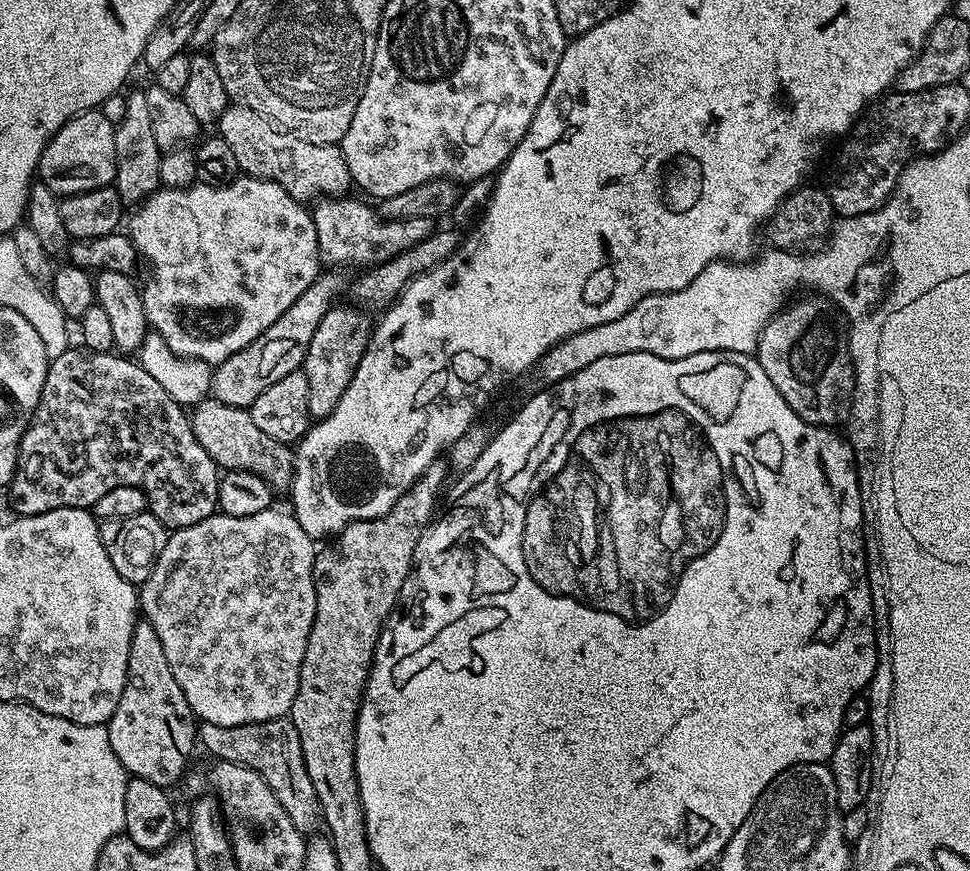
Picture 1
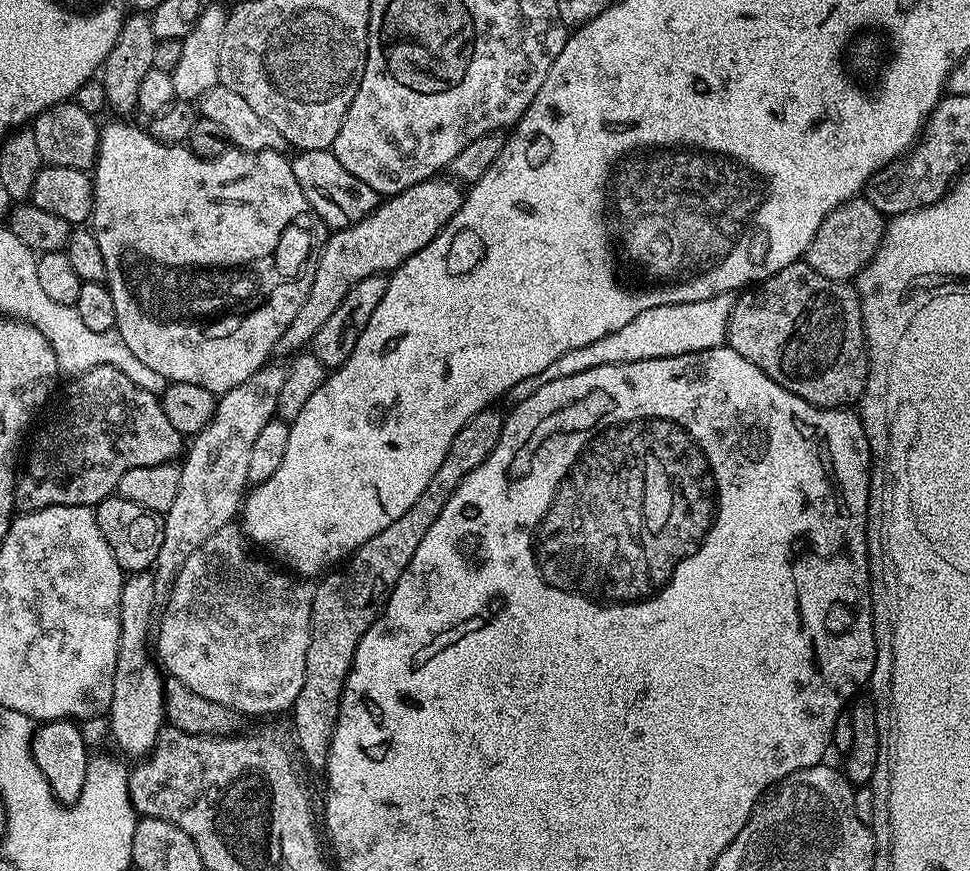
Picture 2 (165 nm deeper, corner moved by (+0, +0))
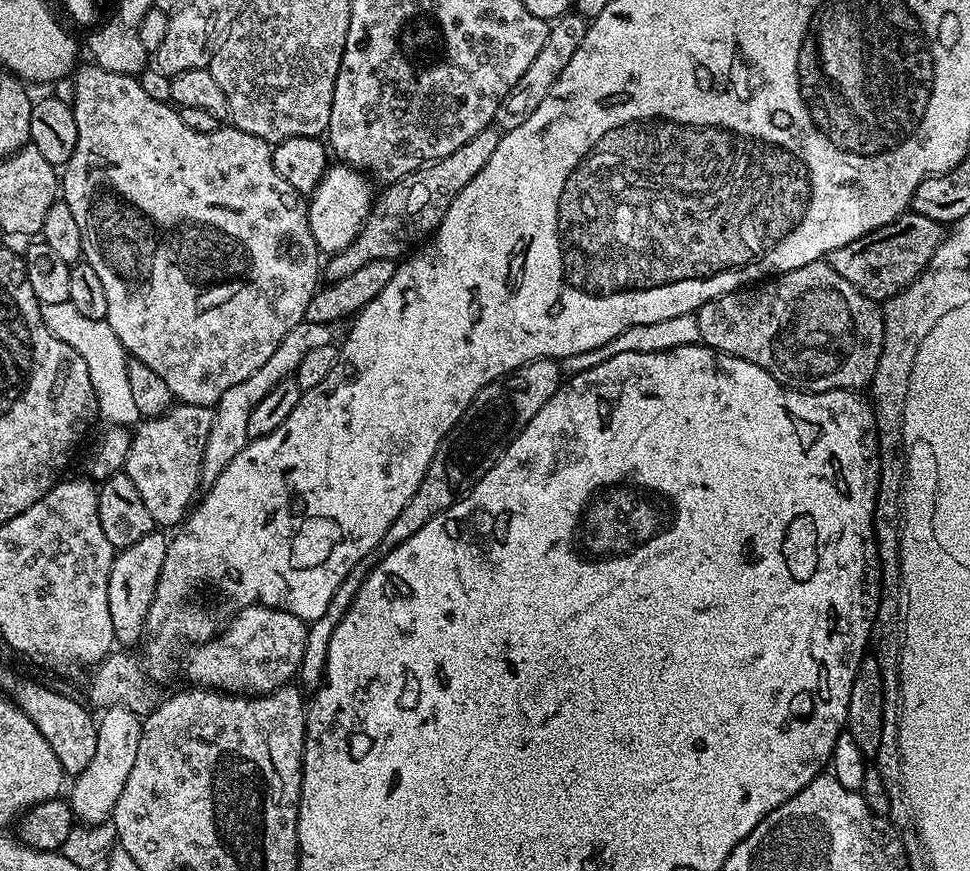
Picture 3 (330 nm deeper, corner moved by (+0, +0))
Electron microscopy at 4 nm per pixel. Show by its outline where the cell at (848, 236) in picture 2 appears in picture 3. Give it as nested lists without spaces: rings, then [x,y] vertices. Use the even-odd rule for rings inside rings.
[[[909,210],[903,212],[894,222],[868,232],[865,236],[859,236],[857,240],[846,242],[846,246],[838,246],[833,252],[828,253],[826,262],[841,278],[846,278],[846,282],[850,282],[854,290],[858,290],[866,298],[883,302],[909,288],[923,274],[924,268],[938,250],[940,243],[944,241],[945,235],[945,225],[934,218],[926,218],[922,214]]]

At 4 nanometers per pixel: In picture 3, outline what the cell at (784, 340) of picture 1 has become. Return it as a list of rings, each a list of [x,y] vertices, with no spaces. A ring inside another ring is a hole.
[[[815,260],[806,266],[798,266],[794,270],[782,272],[780,275],[765,279],[763,282],[722,294],[696,309],[694,315],[700,327],[700,339],[704,347],[713,348],[716,352],[725,352],[734,358],[742,358],[746,362],[766,370],[766,374],[773,376],[785,388],[794,388],[797,392],[829,392],[839,388],[845,390],[867,389],[876,373],[884,345],[884,313],[881,305],[877,301],[866,298],[858,290],[854,290],[854,286],[850,286],[850,282],[846,282],[846,278],[841,278],[824,260]]]

